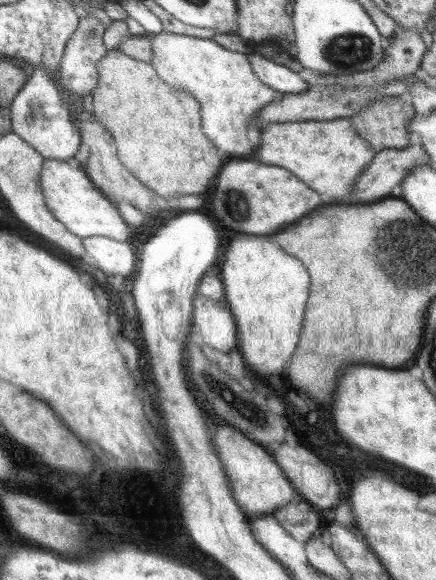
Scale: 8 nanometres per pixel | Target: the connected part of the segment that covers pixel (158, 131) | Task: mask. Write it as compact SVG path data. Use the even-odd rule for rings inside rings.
M107 50L96 69L98 83L91 93L94 113L112 134L119 160L166 200L178 195L205 195L224 166L224 159L203 131L203 109L195 96L167 84L151 63L134 59L122 50Z

